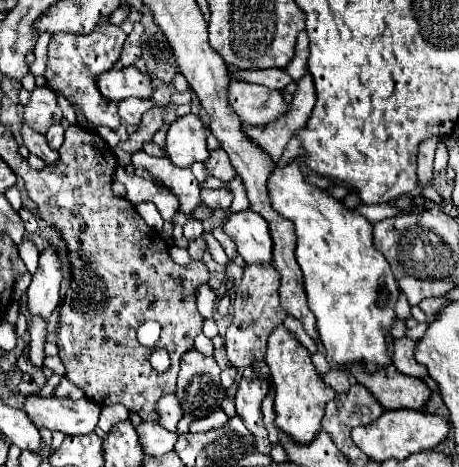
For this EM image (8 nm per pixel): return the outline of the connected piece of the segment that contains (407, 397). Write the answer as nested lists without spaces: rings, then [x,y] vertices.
[[[354,363],[348,371],[372,391],[372,395],[382,403],[384,409],[418,409],[424,411],[430,399],[430,389],[422,379],[398,373],[394,365],[382,367],[376,373],[366,373],[362,365]]]

